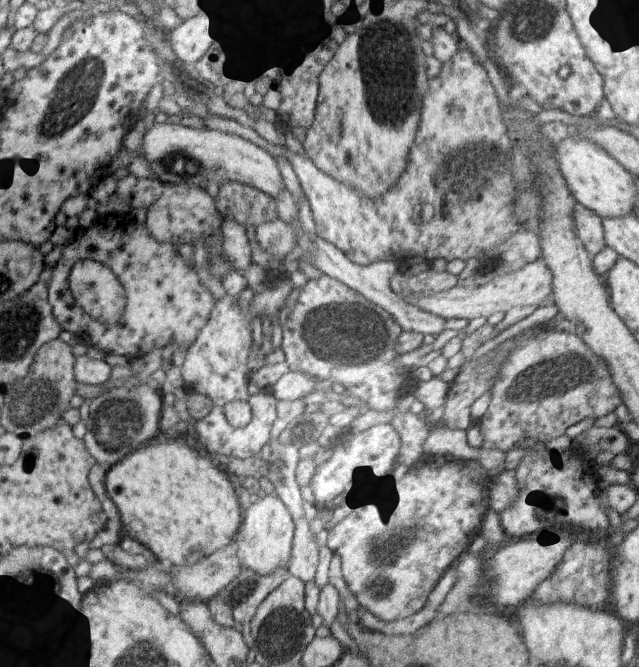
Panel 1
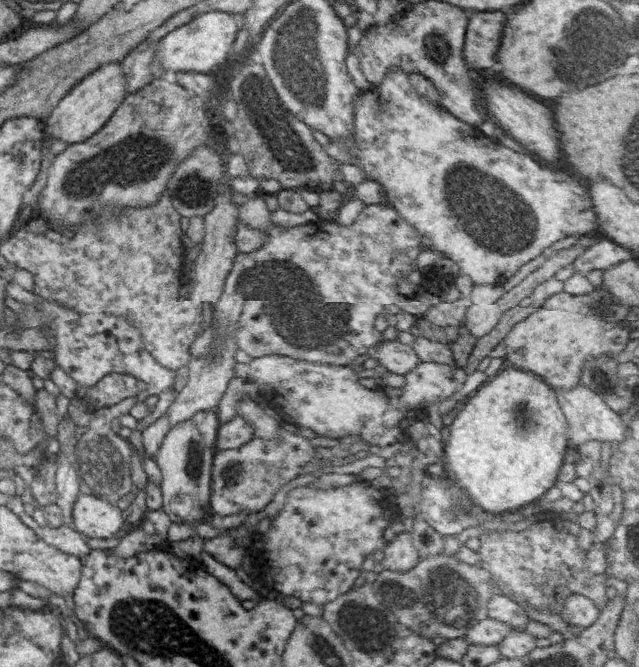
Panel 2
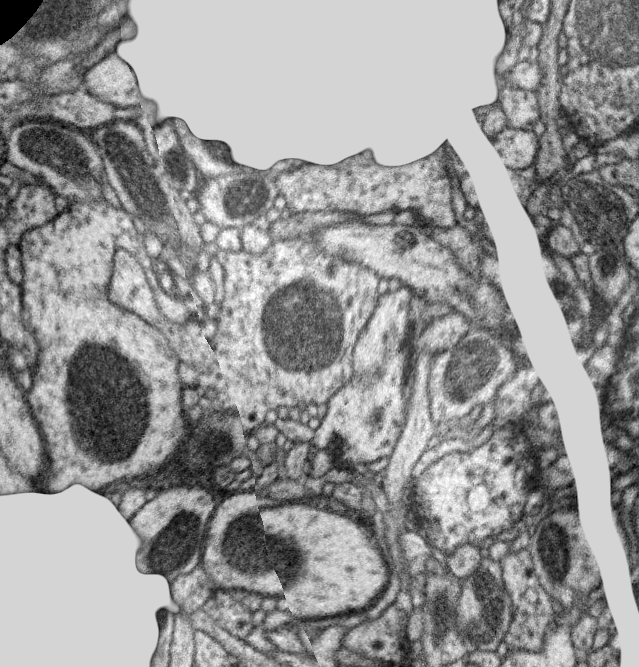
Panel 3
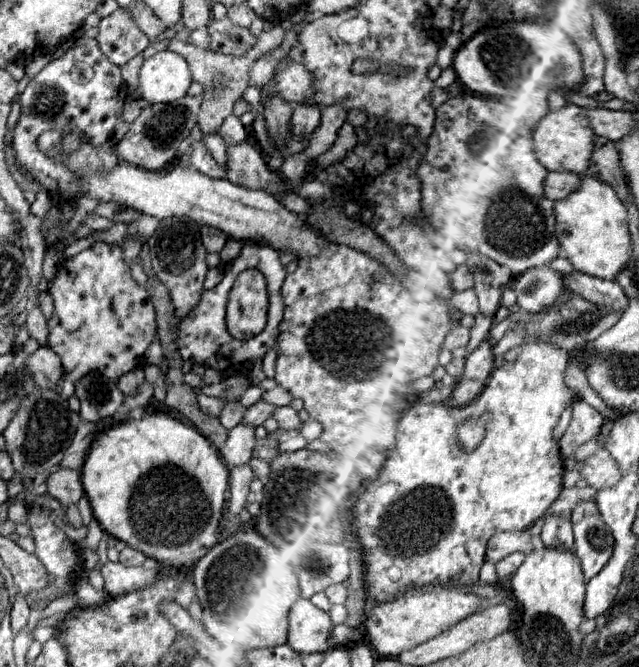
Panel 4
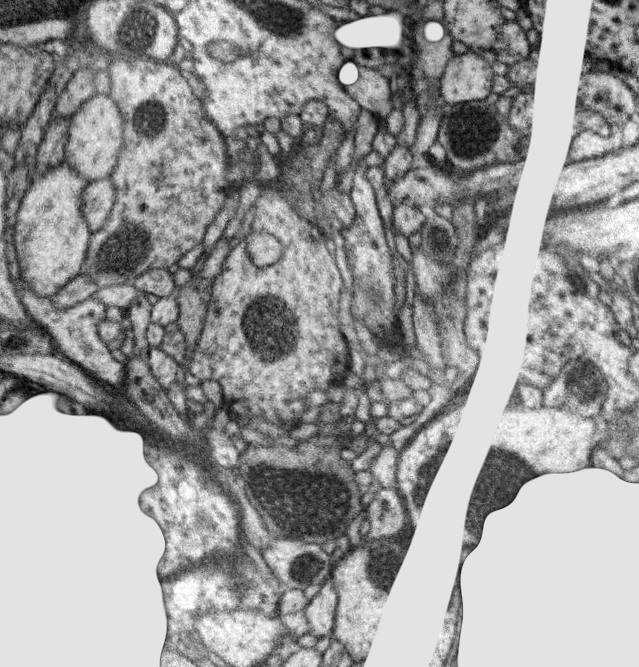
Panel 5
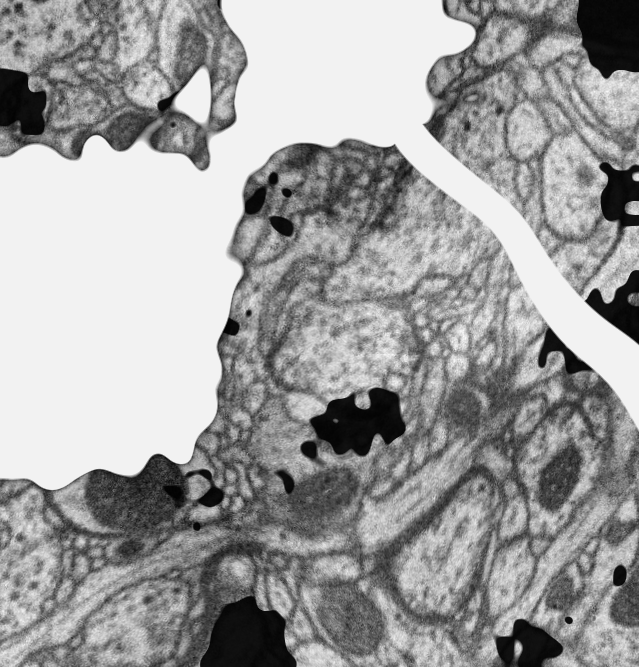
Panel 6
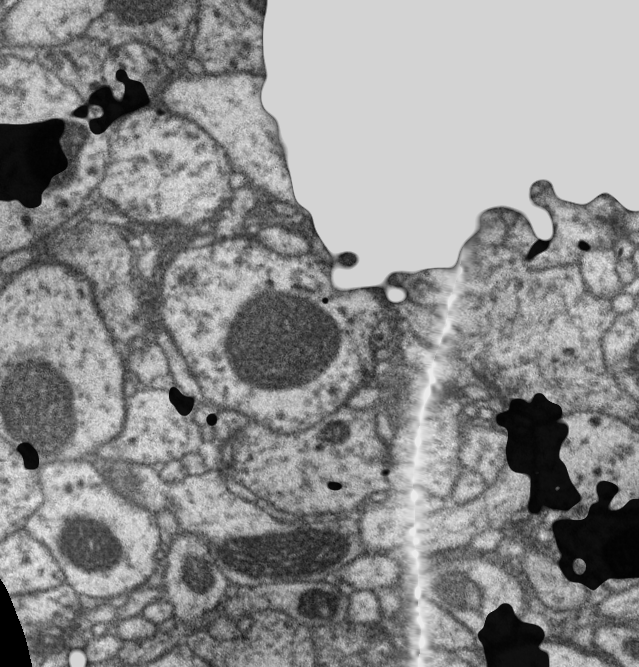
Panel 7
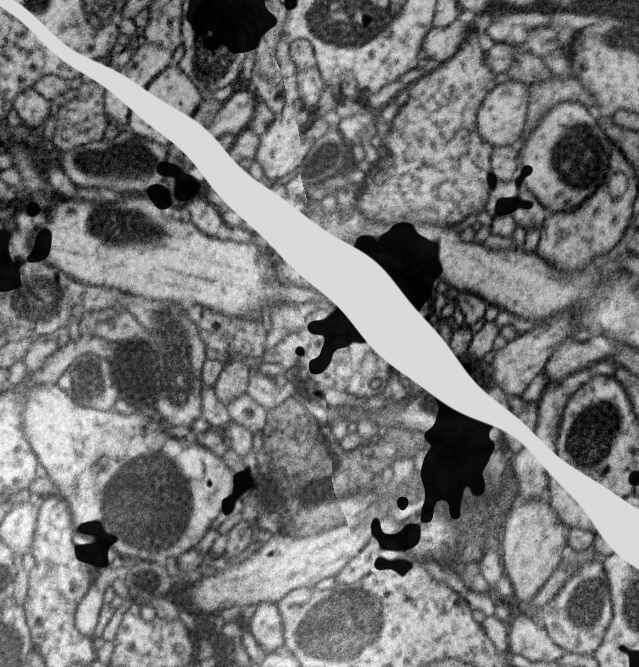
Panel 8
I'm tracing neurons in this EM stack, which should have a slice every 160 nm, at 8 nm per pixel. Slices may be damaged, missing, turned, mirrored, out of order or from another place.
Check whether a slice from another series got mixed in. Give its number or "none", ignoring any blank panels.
7

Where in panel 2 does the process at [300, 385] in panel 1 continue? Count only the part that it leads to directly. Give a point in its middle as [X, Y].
[398, 358]

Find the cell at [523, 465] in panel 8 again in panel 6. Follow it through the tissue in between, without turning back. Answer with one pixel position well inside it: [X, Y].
[513, 523]

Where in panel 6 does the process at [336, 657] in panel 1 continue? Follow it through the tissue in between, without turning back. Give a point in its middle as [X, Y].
[282, 599]

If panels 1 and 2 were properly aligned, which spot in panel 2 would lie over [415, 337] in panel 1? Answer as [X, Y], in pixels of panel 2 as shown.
[260, 241]

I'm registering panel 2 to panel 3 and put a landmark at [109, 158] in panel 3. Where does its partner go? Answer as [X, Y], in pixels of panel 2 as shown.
[274, 85]

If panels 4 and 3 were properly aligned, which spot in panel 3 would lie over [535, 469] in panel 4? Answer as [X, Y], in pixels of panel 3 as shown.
[50, 258]

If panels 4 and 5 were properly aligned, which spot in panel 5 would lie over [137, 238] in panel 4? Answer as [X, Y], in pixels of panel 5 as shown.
[475, 232]

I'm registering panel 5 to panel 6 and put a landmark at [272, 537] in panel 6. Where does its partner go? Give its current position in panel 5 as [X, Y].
[337, 530]

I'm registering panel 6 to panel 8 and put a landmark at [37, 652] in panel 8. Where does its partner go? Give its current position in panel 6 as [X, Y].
[3, 635]

